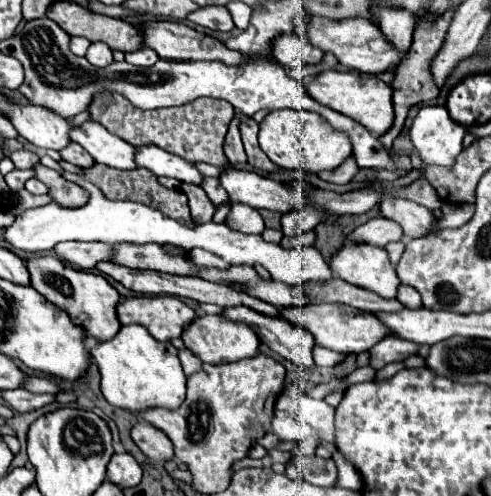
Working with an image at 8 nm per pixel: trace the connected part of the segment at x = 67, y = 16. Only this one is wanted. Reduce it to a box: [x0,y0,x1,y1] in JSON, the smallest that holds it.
[47,1,143,53]

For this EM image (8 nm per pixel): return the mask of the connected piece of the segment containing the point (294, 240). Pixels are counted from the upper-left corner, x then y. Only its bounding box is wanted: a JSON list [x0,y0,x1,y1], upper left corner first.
[283,231,315,247]

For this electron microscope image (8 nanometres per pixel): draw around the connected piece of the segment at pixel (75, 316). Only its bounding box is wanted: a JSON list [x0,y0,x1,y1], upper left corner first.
[27,255,121,341]

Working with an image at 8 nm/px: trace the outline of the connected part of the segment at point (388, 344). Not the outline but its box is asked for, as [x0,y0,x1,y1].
[369,335,421,369]

